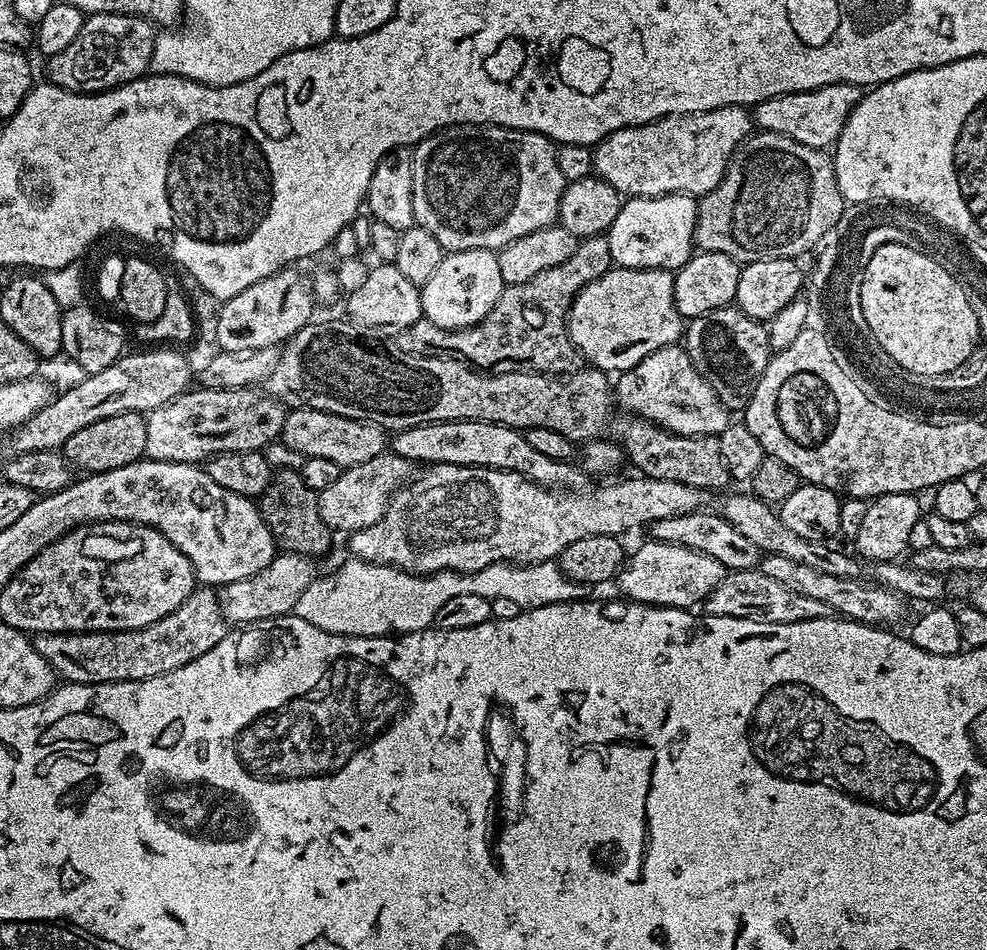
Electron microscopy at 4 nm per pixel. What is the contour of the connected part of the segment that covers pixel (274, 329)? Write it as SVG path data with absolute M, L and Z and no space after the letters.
M281 270L270 278L262 278L262 282L254 282L254 286L246 286L242 294L234 294L234 298L223 301L222 314L218 314L218 334L215 343L223 351L258 350L259 348L276 348L292 339L298 330L302 330L313 319L312 304L314 296L306 280L296 270Z

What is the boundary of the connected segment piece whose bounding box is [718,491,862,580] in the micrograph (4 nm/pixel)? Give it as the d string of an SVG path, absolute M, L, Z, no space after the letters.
M747 491L736 492L733 496L725 498L724 505L718 508L718 512L726 522L730 522L730 526L734 526L734 530L739 530L745 538L750 538L750 542L754 542L754 546L758 546L761 553L791 558L793 562L814 566L814 570L822 570L822 574L834 574L836 578L843 580L861 579L861 561L851 551L843 552L840 548L831 548L833 545L823 540L811 540L802 538L799 534L793 534L782 522L779 511L756 495L749 494Z

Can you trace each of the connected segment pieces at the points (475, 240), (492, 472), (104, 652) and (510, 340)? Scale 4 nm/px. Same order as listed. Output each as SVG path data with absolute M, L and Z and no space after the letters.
M457 126L421 140L412 148L414 162L415 227L430 230L445 253L462 250L499 250L534 230L557 223L566 181L559 169L557 145L537 132L517 128Z
M434 464L431 465L428 477L421 484L409 483L392 495L391 503L384 511L384 516L374 526L366 526L362 530L351 533L347 537L348 548L357 560L365 560L368 564L390 564L393 568L401 568L418 576L431 576L433 572L463 572L471 574L480 572L486 566L501 562L515 562L517 565L538 564L542 560L555 561L560 552L566 550L572 542L579 542L581 538L590 538L598 534L623 537L624 528L640 528L651 525L654 520L662 518L678 518L678 514L694 514L705 507L710 496L709 489L698 486L686 486L686 482L670 482L670 478L650 478L639 474L632 474L629 480L620 480L617 484L604 484L601 488L589 487L587 490L557 490L555 487L544 487L519 476L511 471L492 468L473 468L466 464Z
M200 586L191 592L166 618L125 632L41 632L34 643L38 654L50 662L61 681L69 684L113 684L127 680L145 680L178 670L206 650L218 646L230 630L221 608L221 598L211 587Z
M607 235L583 237L566 262L542 270L542 274L530 278L530 282L507 285L498 302L494 302L494 310L474 326L439 328L422 318L414 322L414 326L406 326L395 333L394 347L397 352L411 356L446 356L477 372L494 376L507 372L571 372L577 367L578 353L568 337L568 311L576 295L613 266Z

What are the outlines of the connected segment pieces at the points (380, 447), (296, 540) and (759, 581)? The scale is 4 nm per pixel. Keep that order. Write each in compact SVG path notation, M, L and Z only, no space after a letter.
M310 407L294 408L284 417L282 443L290 450L300 452L305 458L330 458L330 462L338 462L341 469L345 469L358 462L370 462L370 458L385 451L386 429L369 420L351 420Z
M281 468L273 471L272 480L258 498L258 507L280 552L317 558L332 544L334 533L318 514L318 494L302 482L299 471Z
M747 568L741 572L728 572L714 586L714 590L705 598L703 611L709 616L718 618L742 618L750 622L774 622L789 624L790 622L806 622L829 615L826 602L818 602L814 598L806 598L806 594L797 594L775 578L769 578L765 572L756 568Z

